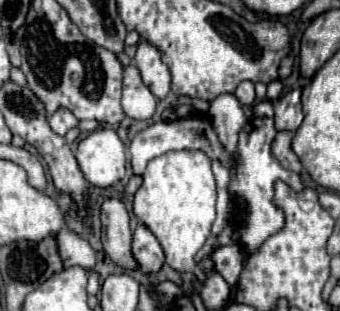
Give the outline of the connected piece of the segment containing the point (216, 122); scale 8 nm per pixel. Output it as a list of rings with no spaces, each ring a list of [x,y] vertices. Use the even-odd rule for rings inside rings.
[[[221,94],[211,102],[209,120],[219,136],[219,142],[229,154],[237,152],[237,138],[241,126],[247,122],[247,116],[233,94]]]

